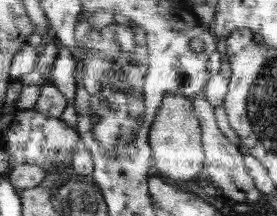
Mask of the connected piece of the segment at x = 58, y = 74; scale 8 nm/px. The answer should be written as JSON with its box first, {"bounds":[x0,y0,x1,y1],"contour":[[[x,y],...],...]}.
{"bounds":[48,47,78,102],"contour":[[[61,47],[48,74],[48,83],[54,85],[64,95],[67,102],[73,102],[76,96],[75,70],[78,68],[75,57],[66,47]]]}

